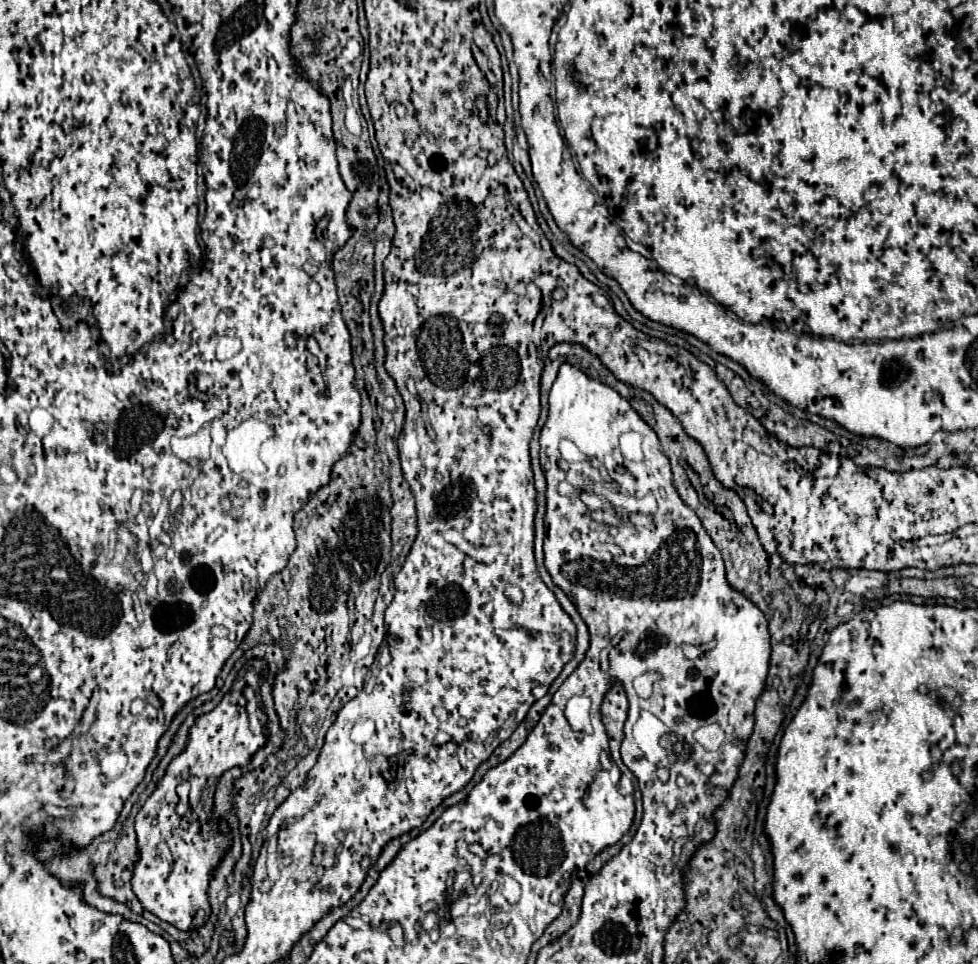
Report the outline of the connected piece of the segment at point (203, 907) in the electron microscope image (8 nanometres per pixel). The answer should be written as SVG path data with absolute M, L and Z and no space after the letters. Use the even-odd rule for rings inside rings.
M164 773L164 777L158 779L154 793L146 799L136 815L134 831L138 841L138 859L134 863L130 883L144 909L162 921L172 923L180 931L190 931L200 928L207 919L205 913L210 913L208 885L212 881L214 869L232 845L232 835L228 833L226 825L224 833L220 833L220 839L210 839L216 833L217 825L212 822L210 812L202 807L198 809L198 815L190 811L190 815L180 817L176 813L178 783L180 773ZM162 841L166 843L166 849L160 849Z

